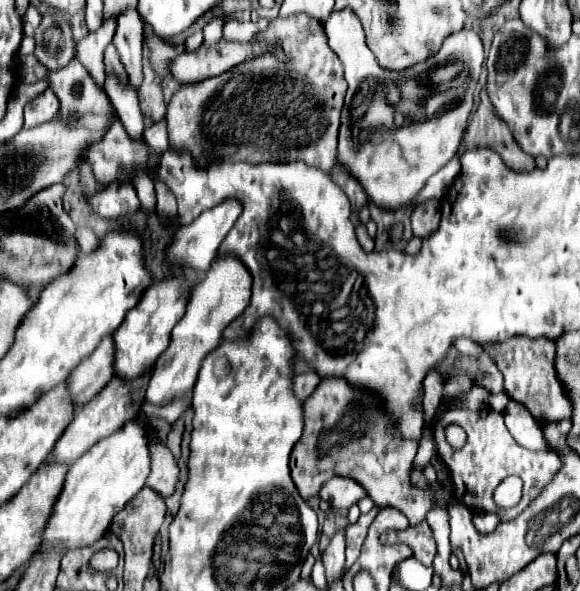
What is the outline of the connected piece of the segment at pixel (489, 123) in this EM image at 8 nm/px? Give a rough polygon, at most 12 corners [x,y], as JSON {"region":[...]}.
{"region":[[481,91],[457,159],[491,147],[511,169],[531,171],[533,157],[515,143],[507,123]]}

